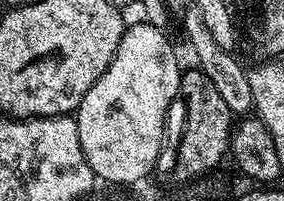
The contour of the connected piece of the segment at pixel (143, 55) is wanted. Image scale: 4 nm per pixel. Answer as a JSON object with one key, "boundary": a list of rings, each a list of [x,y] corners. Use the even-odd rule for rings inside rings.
{"boundary":[[[144,19],[138,25],[130,24],[125,30],[123,39],[119,39],[119,47],[103,75],[83,95],[79,107],[75,111],[75,120],[79,127],[79,143],[83,147],[83,155],[91,167],[94,178],[110,181],[113,185],[133,185],[141,181],[149,172],[157,168],[157,160],[165,144],[165,120],[168,108],[181,91],[181,75],[183,65],[177,62],[177,53],[169,42],[164,28],[149,25]]]}

